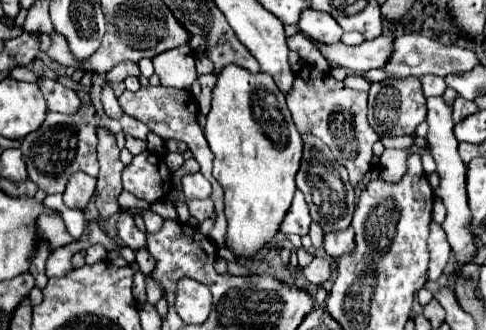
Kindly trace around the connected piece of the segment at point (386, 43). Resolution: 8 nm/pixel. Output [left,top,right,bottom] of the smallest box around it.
[310,34,392,74]

